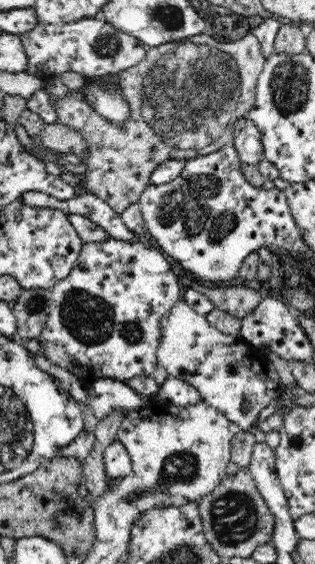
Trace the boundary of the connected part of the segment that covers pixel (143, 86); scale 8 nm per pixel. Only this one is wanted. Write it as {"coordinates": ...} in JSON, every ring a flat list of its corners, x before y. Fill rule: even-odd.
{"coordinates":[[201,33,199,35,194,35,188,41,169,42,157,47,148,48,146,57,133,67,128,67,123,71,119,71,119,73,99,76,96,80,87,79,85,84,79,89,69,89,64,97,55,98,53,94,50,94,51,104,53,104,55,112,57,112,57,121,55,123,79,131,81,136,83,136,83,140,85,140,88,159,86,161,86,171,82,173,80,177,81,183,88,189,89,193,106,201,113,208,113,211,120,215,130,205,138,203,141,194,147,189,151,174,160,163,166,162,171,158,189,161,190,159,199,157,199,155,207,155,214,151,219,151,219,148,227,147,228,144,232,144,234,139,232,131,234,130,235,124,239,123,240,119,247,119,249,111,251,111,251,108,254,106,256,99,255,86,259,74,263,71,265,60,266,58,263,56,260,41,252,33,248,33,243,39,231,41,231,43,223,43,213,39,210,35],[93,82,95,82,95,84,101,84,101,88,105,88,105,90,115,88,115,90,119,92,119,96,129,104,129,115,127,115,127,119,125,119,121,125,115,125,112,121,99,115,90,104,88,91]]}

